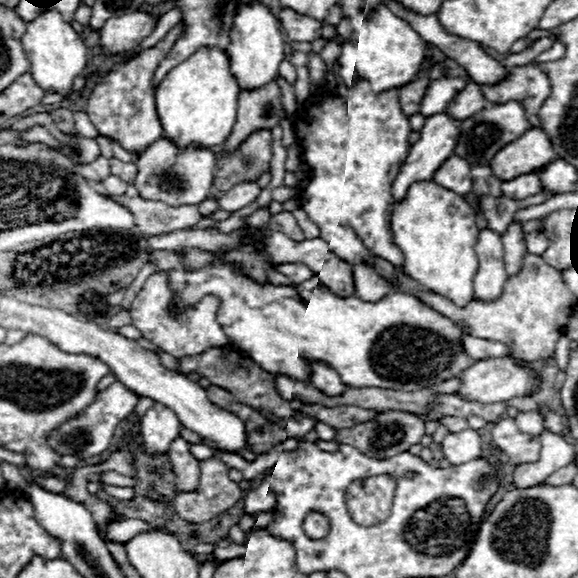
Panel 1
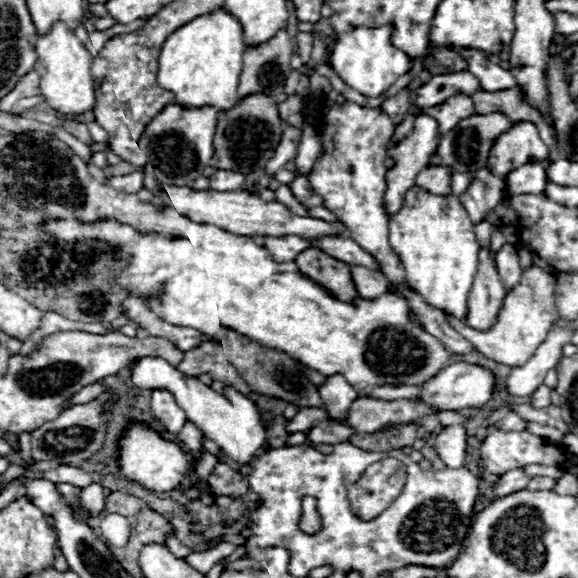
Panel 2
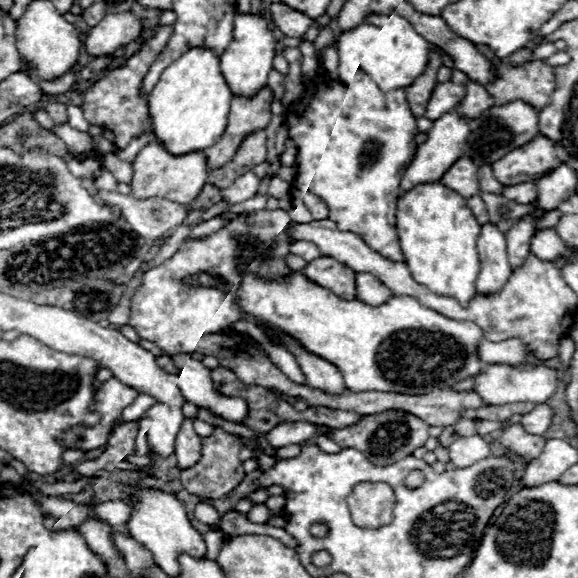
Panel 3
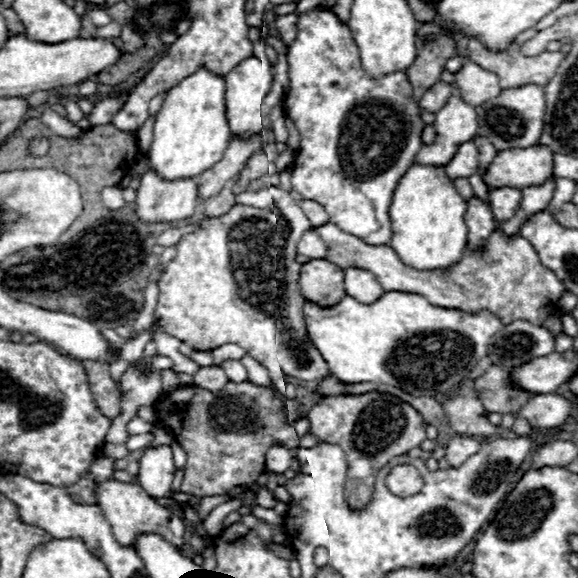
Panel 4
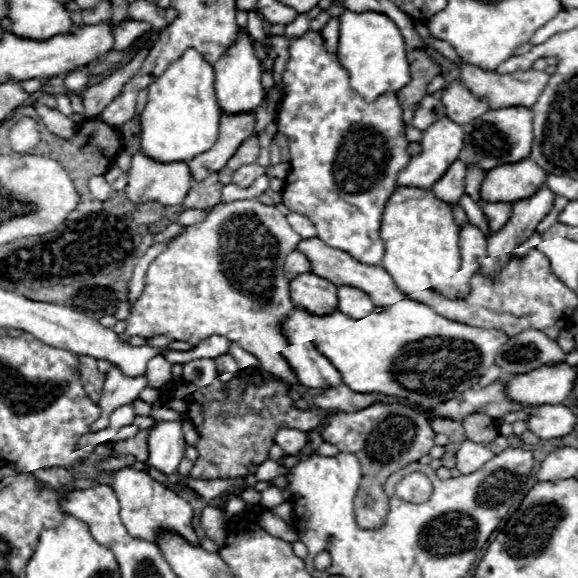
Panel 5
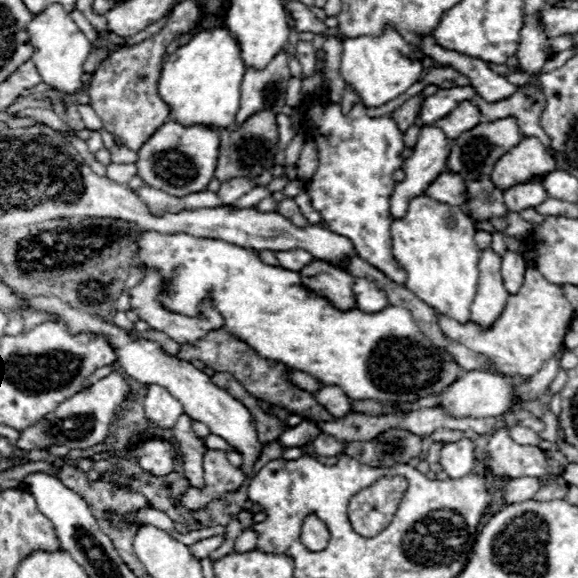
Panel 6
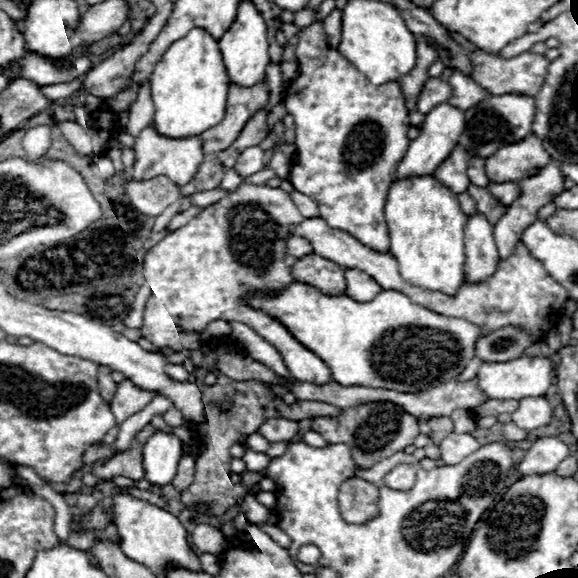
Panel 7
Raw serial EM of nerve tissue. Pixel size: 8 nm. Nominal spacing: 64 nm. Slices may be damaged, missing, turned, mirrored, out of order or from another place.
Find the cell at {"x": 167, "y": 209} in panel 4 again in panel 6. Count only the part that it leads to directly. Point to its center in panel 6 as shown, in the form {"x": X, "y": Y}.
{"x": 180, "y": 161}

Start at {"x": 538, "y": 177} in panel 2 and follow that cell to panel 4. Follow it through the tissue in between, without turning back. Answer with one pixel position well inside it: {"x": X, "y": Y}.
{"x": 504, "y": 202}

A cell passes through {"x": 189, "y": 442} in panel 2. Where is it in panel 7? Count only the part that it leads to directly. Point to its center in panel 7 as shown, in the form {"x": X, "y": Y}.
{"x": 187, "y": 465}

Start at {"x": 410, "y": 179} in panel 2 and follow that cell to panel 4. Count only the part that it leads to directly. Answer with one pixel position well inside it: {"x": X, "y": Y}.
{"x": 457, "y": 123}

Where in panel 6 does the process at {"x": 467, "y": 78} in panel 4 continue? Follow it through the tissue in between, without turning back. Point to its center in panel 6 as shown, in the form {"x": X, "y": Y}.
{"x": 467, "y": 117}

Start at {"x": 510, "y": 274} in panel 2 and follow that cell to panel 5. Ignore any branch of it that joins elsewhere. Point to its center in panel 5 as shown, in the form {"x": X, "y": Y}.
{"x": 527, "y": 213}

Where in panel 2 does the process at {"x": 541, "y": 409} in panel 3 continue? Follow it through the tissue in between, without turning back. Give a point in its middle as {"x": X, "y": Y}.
{"x": 511, "y": 422}

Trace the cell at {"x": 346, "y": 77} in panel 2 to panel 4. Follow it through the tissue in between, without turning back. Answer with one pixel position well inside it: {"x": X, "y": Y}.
{"x": 383, "y": 27}

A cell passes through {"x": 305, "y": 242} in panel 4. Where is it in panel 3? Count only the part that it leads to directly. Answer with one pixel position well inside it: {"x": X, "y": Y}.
{"x": 307, "y": 251}

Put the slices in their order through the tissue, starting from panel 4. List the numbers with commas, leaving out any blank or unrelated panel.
4, 5, 7, 3, 1, 6, 2

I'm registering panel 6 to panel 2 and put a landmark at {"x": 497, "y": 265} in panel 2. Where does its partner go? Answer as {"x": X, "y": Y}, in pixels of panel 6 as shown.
{"x": 501, "y": 277}

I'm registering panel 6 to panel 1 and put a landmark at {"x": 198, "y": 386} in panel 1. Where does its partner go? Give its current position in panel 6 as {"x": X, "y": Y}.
{"x": 200, "y": 374}

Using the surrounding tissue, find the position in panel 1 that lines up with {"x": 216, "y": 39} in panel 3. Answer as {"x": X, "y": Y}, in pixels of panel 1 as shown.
{"x": 220, "y": 42}

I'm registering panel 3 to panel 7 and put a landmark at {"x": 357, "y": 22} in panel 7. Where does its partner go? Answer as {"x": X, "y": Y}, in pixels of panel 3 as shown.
{"x": 356, "y": 44}

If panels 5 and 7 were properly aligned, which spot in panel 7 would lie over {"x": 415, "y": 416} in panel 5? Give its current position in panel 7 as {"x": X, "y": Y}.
{"x": 400, "y": 407}

